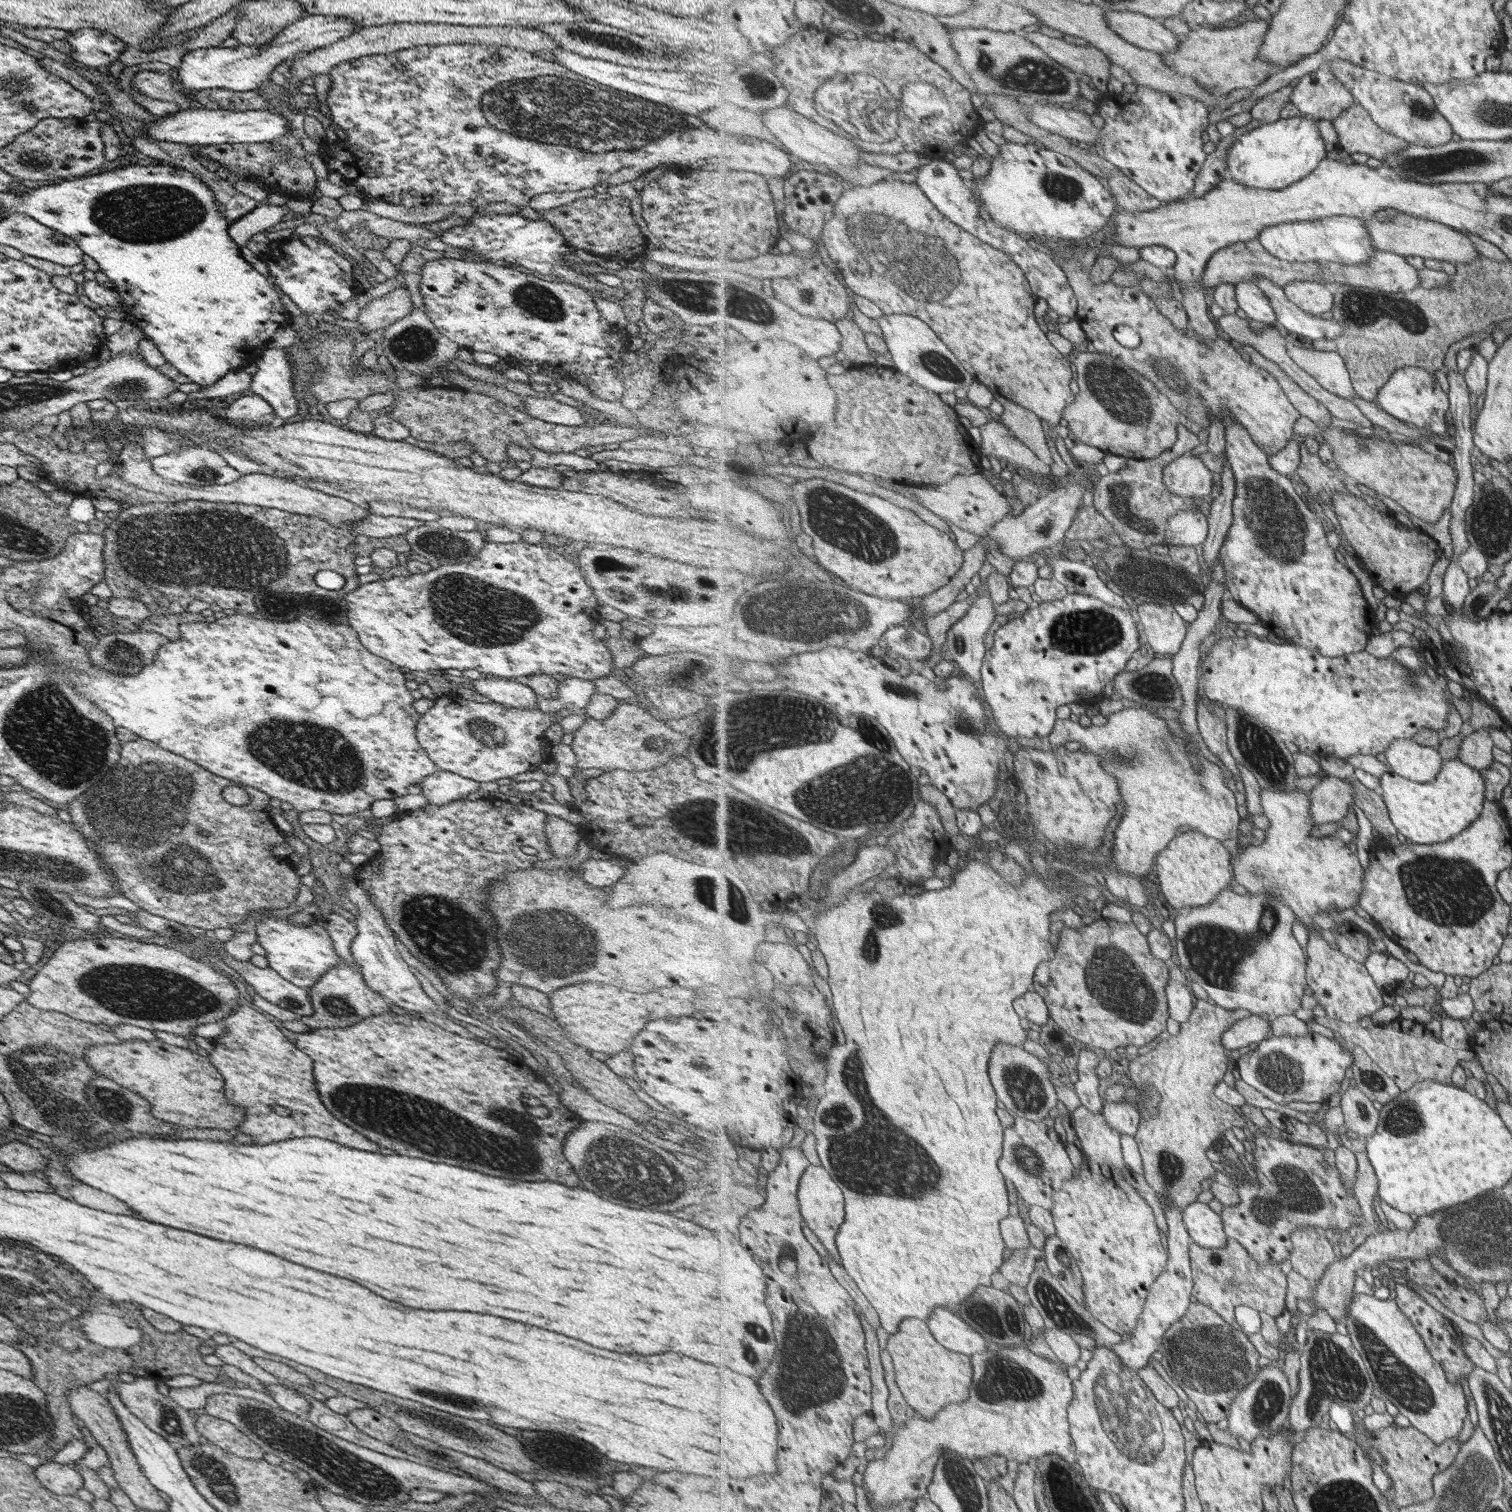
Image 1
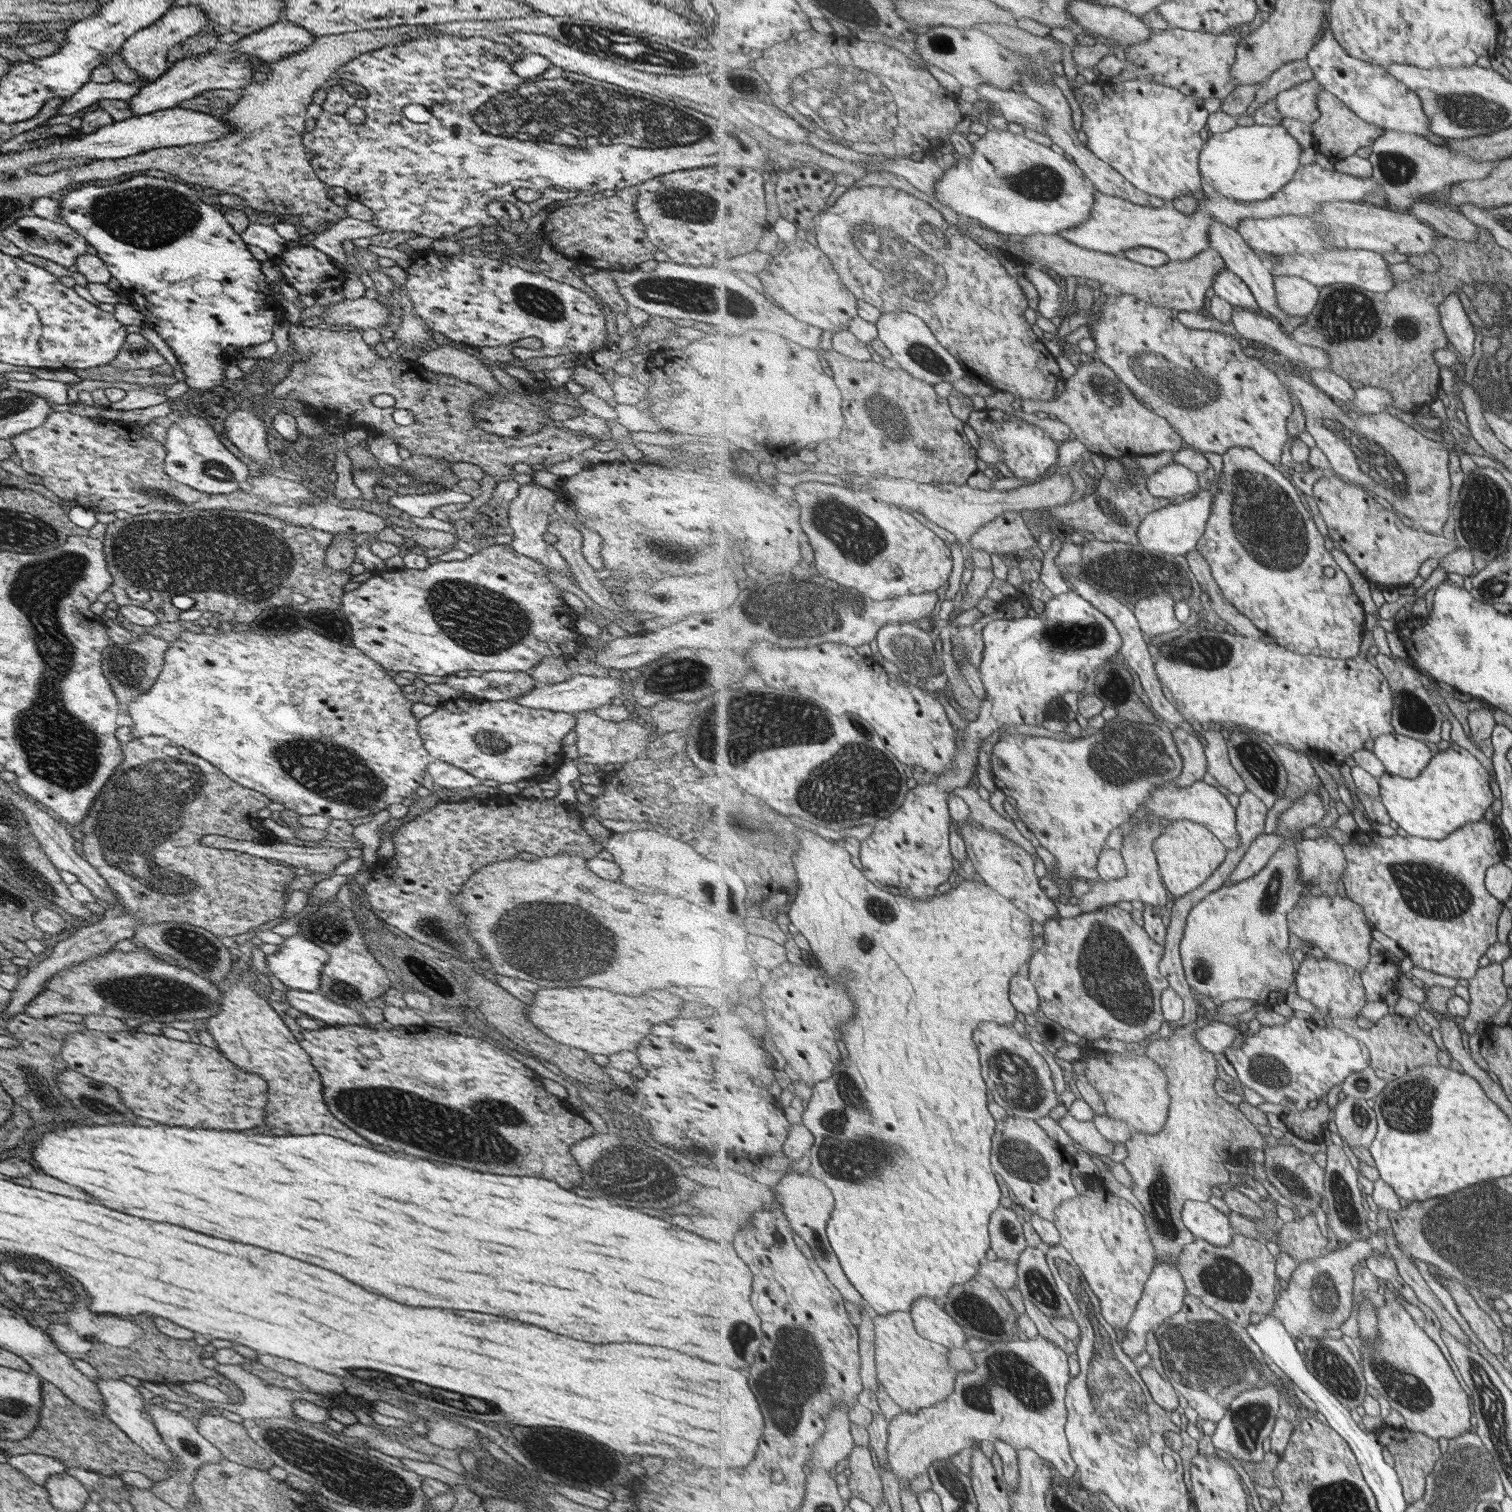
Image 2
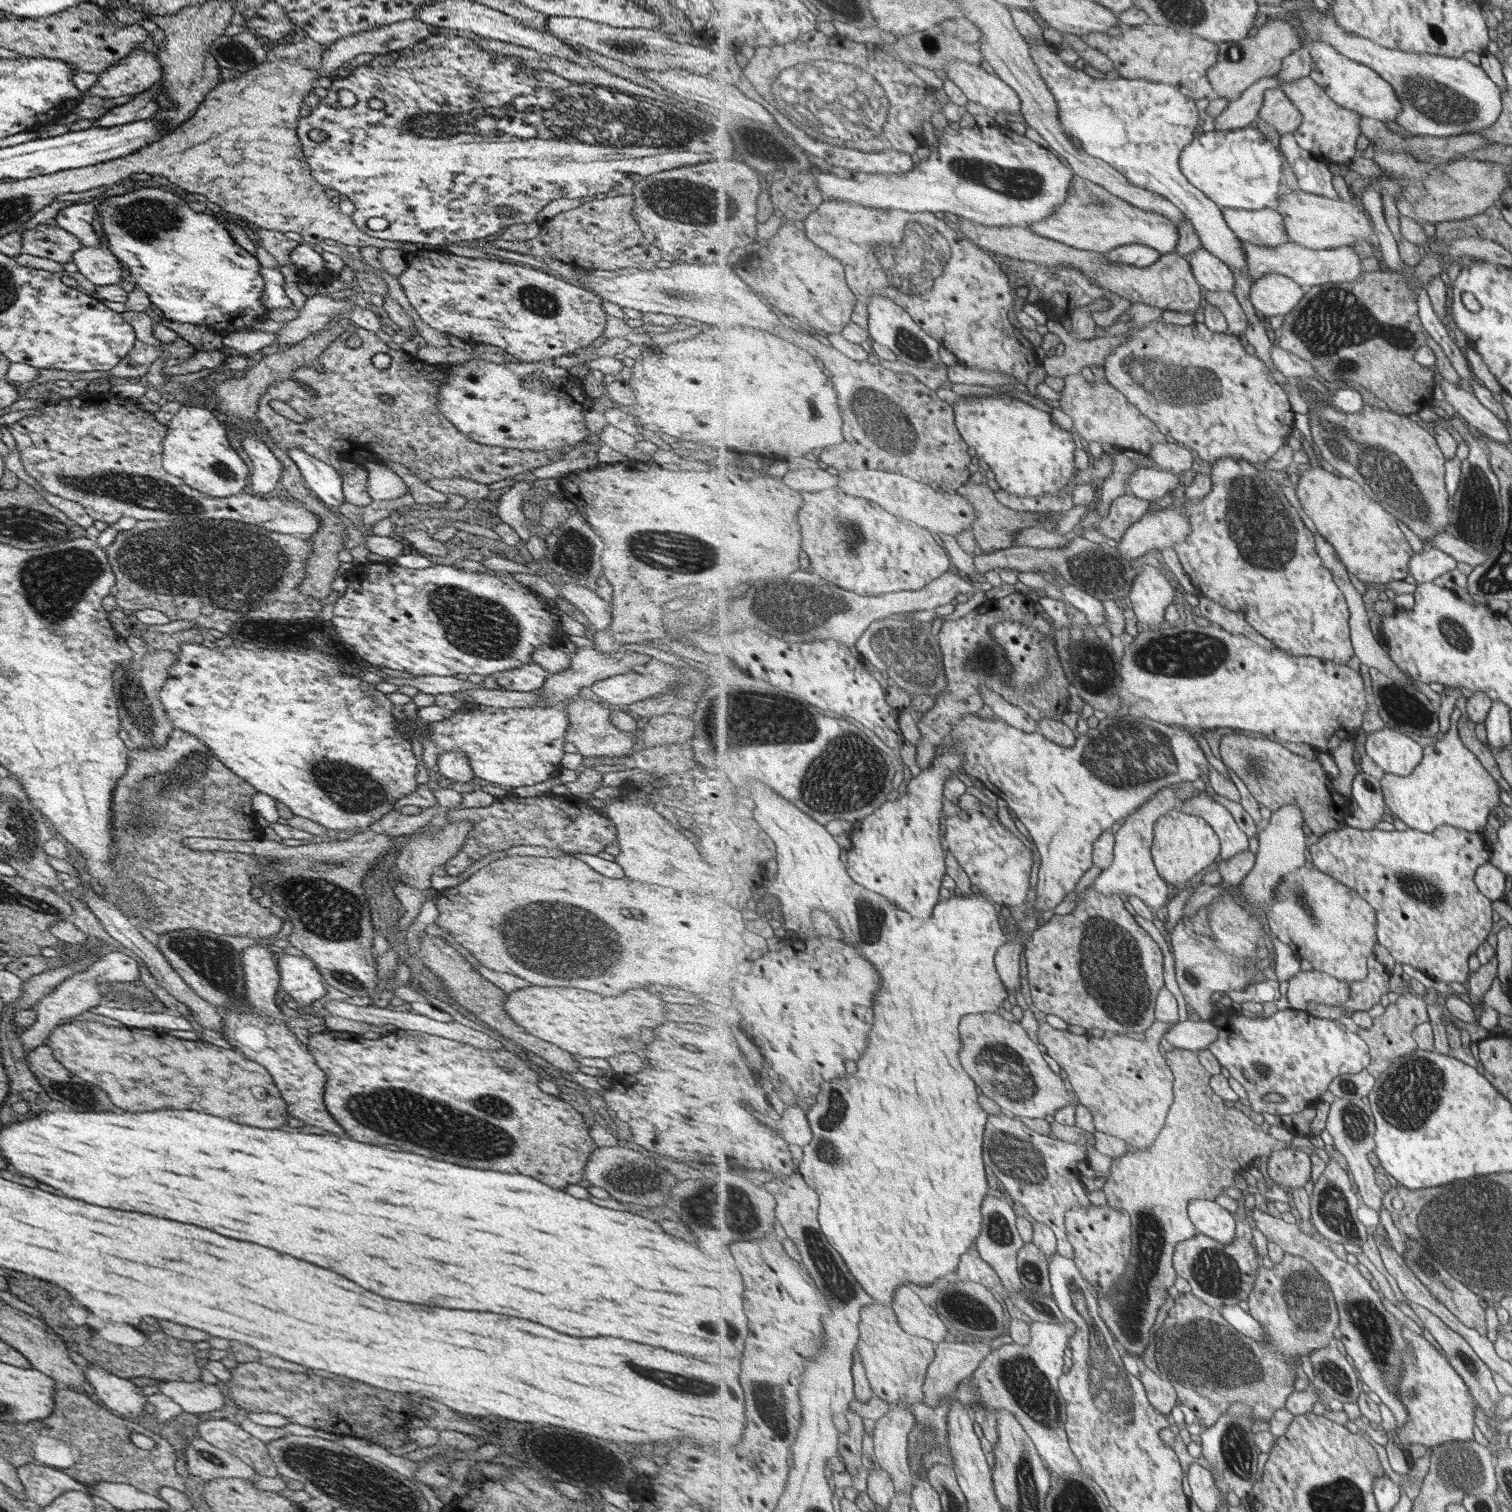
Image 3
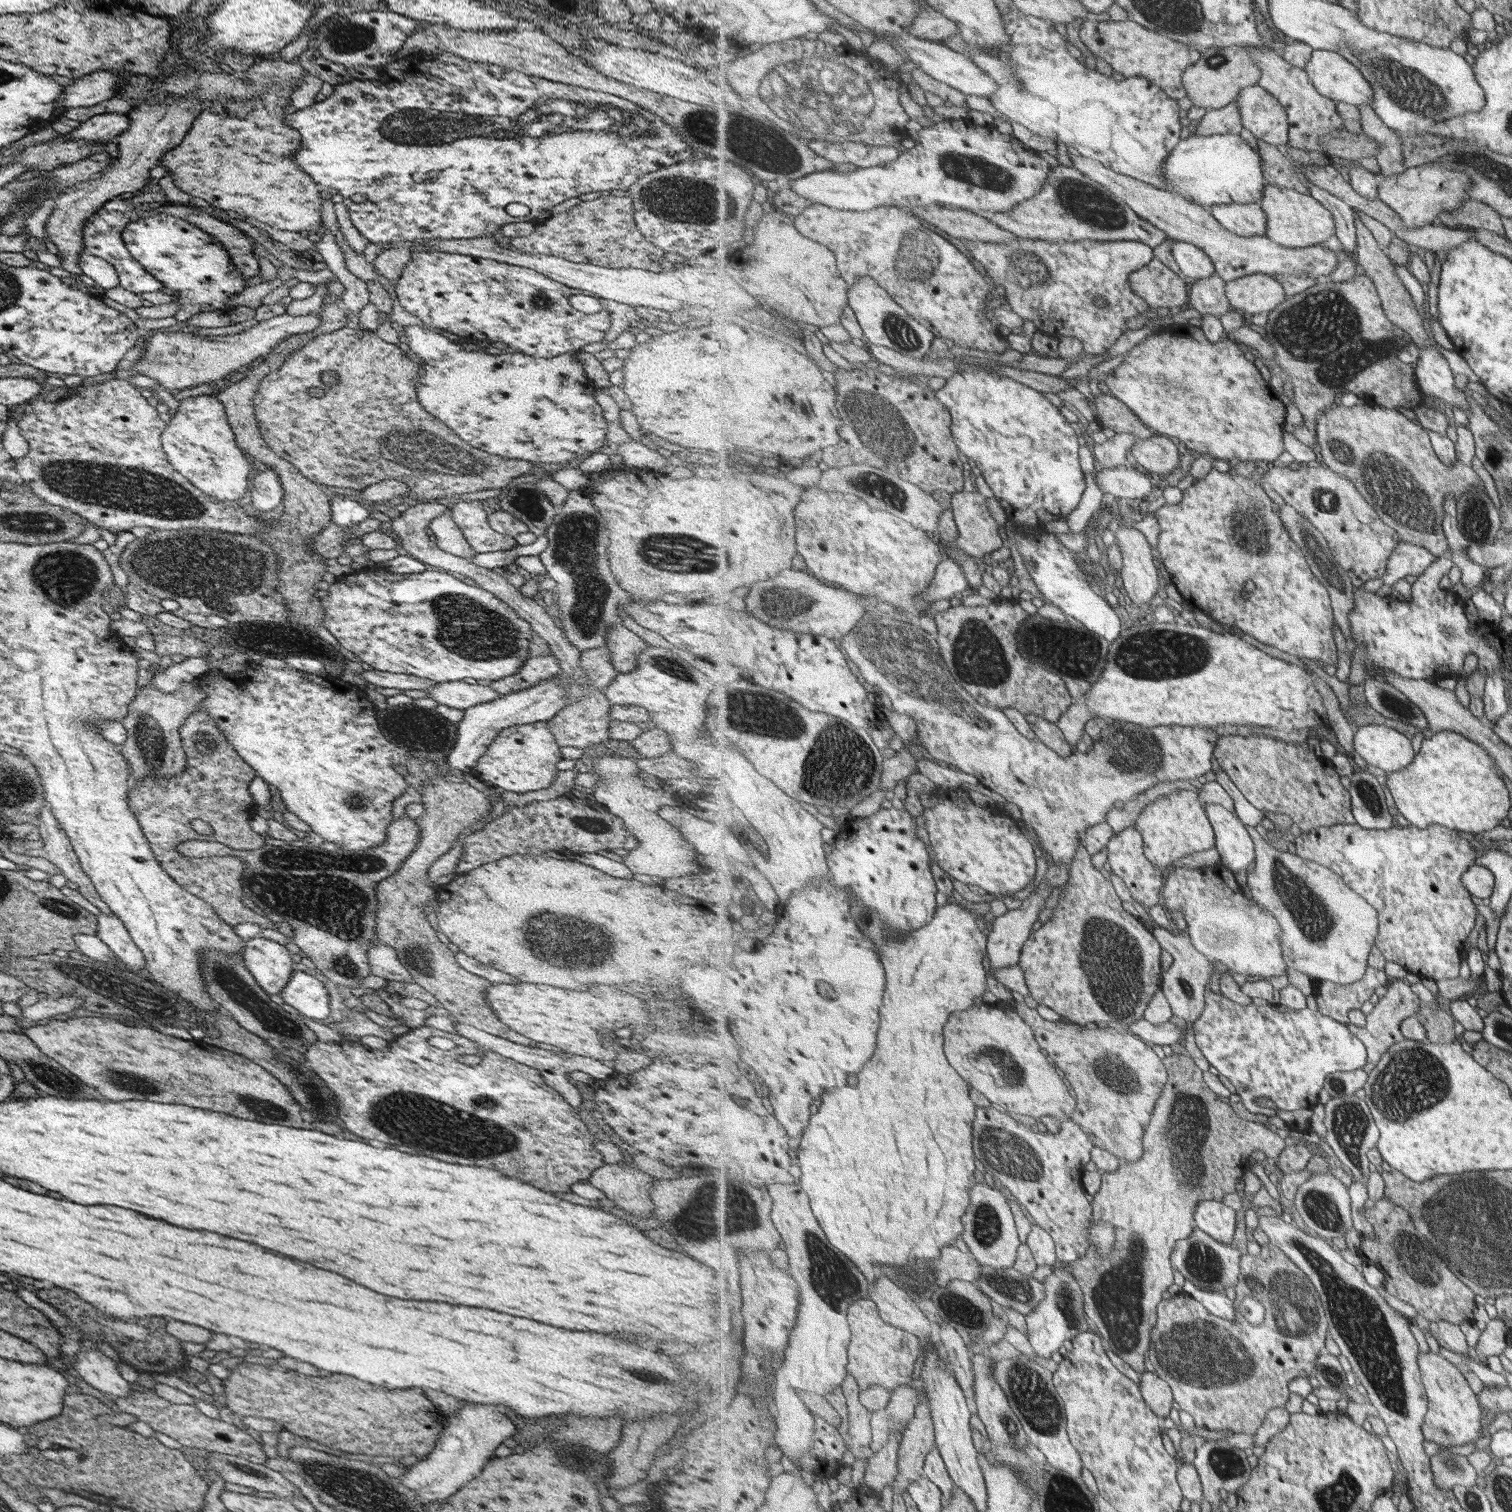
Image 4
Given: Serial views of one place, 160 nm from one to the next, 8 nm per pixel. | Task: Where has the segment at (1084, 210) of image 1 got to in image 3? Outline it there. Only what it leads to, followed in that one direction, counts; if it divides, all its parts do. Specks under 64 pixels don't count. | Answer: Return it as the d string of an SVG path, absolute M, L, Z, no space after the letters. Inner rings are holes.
M1000 126L962 128L955 135L936 132L939 145L937 152L929 152L927 160L918 162L911 172L903 174L863 175L863 178L844 179L833 173L817 171L819 190L824 192L825 200L859 203L871 208L898 209L911 213L943 212L951 218L965 218L977 223L989 222L992 226L1027 227L1044 218L1056 214L1060 204L1064 204L1070 195L1070 188L1076 173L1068 165L1065 166L1057 154L1050 148L1043 148L1025 135L1017 134L1011 129Z

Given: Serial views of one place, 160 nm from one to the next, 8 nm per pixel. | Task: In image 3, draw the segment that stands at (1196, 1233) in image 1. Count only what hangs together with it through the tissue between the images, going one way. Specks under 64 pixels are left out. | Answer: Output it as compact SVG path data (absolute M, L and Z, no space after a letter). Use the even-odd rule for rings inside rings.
M1192 1200L1188 1215L1199 1232L1222 1242L1231 1244L1235 1239L1235 1216L1215 1201Z

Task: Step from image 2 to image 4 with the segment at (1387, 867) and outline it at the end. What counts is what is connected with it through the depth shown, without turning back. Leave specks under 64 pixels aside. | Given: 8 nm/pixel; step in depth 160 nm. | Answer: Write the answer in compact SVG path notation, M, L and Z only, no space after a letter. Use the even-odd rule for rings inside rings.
M1356 824L1319 827L1295 838L1296 854L1332 869L1355 892L1363 896L1379 916L1379 934L1375 946L1386 962L1393 962L1419 977L1434 981L1457 978L1465 940L1477 928L1479 910L1463 882L1464 874L1475 865L1475 848L1459 832L1441 825L1421 829L1417 826L1367 830Z

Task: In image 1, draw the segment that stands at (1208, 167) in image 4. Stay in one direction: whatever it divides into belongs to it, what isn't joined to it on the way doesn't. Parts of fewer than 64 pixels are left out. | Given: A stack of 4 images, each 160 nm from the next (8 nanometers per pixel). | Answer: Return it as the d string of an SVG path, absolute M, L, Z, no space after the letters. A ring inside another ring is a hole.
M1313 115L1281 118L1238 136L1227 153L1228 178L1265 190L1281 190L1303 180L1327 158L1327 146L1319 132L1318 119Z

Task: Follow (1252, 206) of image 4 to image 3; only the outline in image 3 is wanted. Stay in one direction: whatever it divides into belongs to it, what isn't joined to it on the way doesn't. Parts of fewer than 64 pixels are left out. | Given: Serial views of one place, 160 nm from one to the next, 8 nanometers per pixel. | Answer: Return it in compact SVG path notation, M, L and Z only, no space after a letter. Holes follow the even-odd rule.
M1274 205L1261 210L1227 207L1223 207L1223 210L1229 226L1244 242L1273 247L1292 240L1284 216Z

